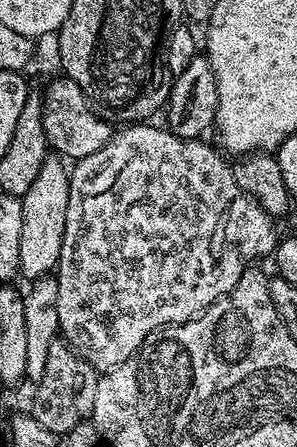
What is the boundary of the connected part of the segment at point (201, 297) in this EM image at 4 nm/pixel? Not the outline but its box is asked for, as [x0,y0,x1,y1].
[56,124,280,372]

